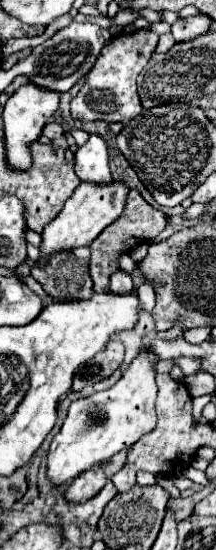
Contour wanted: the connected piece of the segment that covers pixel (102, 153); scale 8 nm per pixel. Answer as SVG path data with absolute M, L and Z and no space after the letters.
M91 134L89 142L75 152L75 174L81 182L111 184L113 176L107 160L107 144L97 134Z

